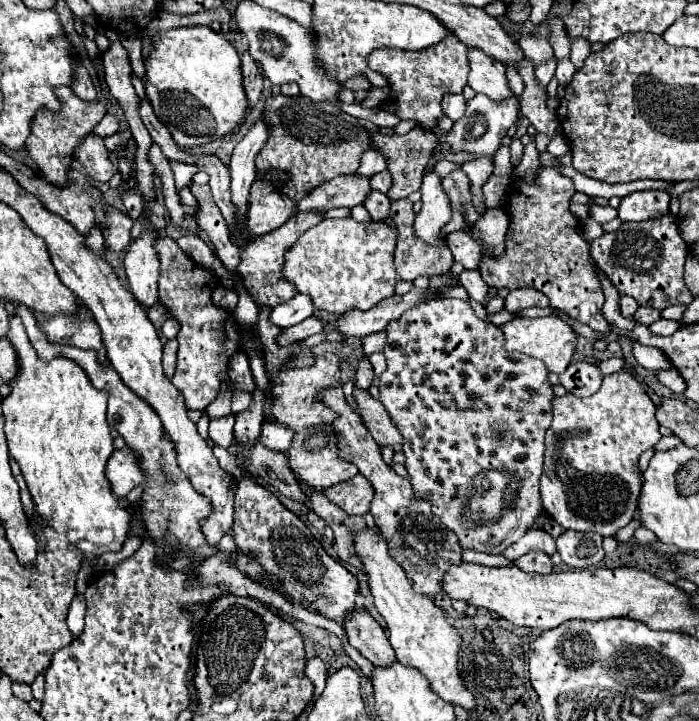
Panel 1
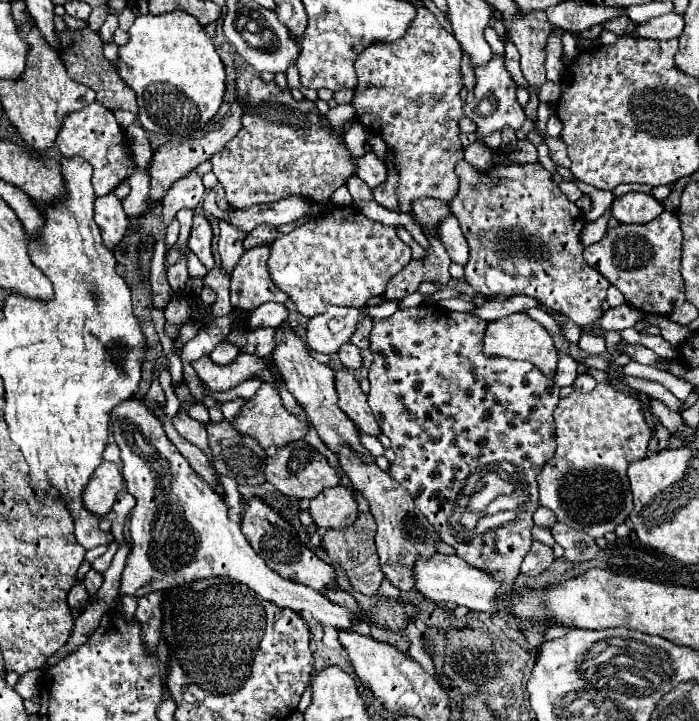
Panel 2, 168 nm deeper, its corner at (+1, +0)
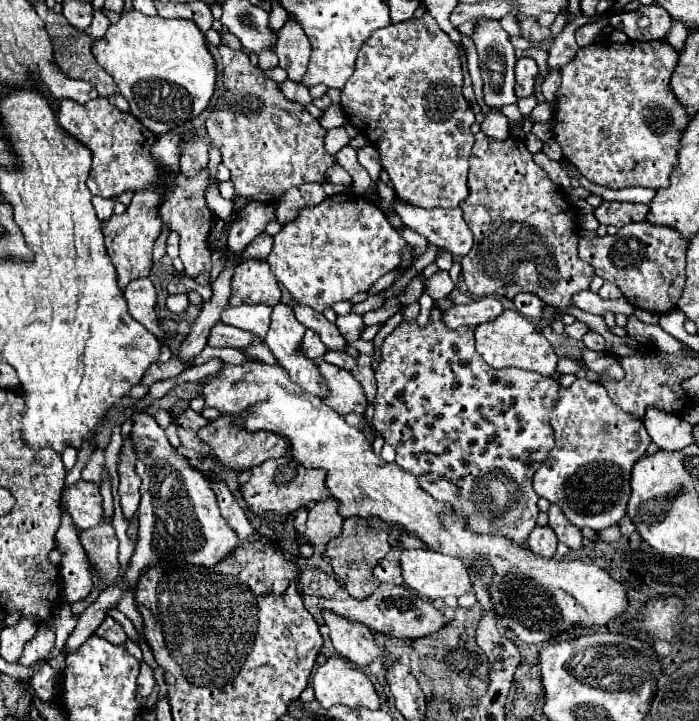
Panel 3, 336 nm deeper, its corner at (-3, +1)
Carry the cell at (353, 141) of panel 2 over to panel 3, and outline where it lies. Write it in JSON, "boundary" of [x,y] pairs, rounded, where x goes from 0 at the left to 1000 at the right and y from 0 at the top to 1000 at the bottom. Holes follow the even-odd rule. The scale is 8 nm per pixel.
{"boundary":[[[472,179],[469,184],[466,184],[466,193],[464,193],[466,198],[466,207],[469,207],[469,212],[475,212],[475,207],[486,207],[486,204],[492,204],[492,201],[498,201],[498,187],[495,187],[495,182],[492,179]]]}

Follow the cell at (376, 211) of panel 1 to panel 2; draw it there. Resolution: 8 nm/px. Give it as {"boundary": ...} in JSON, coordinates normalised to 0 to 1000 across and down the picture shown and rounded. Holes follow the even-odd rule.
{"boundary":[[[504,244],[498,247],[498,264],[506,275],[506,280],[515,280],[515,277],[532,277],[532,264],[512,247],[512,244]]]}

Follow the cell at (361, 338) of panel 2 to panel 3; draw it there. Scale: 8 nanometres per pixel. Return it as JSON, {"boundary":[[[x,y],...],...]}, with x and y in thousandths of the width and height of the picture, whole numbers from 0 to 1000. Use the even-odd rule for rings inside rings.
{"boundary":[[[498,434],[498,437],[486,437],[478,448],[484,454],[484,459],[492,462],[492,467],[498,473],[509,473],[515,470],[515,462],[521,459],[521,451],[518,451],[518,440],[509,437],[509,434]]]}

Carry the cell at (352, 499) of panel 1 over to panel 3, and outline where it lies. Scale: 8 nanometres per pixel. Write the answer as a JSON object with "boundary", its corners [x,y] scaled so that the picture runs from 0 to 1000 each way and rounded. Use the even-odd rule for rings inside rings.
{"boundary":[[[475,689],[455,695],[452,703],[441,709],[435,753],[443,753],[446,759],[464,759],[472,748],[486,742],[489,723],[492,720],[484,714],[481,695],[475,695]]]}

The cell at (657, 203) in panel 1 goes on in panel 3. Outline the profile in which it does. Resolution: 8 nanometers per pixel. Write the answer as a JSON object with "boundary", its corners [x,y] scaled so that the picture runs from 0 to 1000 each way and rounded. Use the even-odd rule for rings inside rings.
{"boundary":[[[861,282],[853,293],[850,293],[853,304],[861,312],[881,312],[881,315],[893,315],[898,309],[918,309],[924,307],[927,298],[927,284],[918,282]]]}

